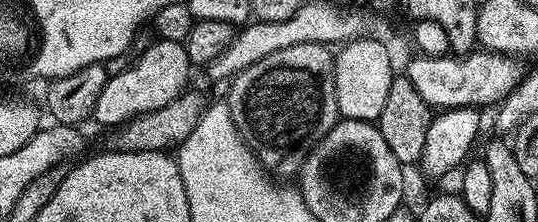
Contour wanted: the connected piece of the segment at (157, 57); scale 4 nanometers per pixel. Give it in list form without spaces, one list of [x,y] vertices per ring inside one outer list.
[[[154,40],[154,45],[149,45],[137,57],[137,62],[130,69],[125,69],[122,73],[117,73],[106,80],[103,91],[99,91],[99,97],[93,108],[93,117],[99,124],[104,127],[112,127],[129,121],[133,117],[138,117],[140,113],[147,111],[155,111],[159,107],[163,107],[167,103],[171,103],[175,98],[186,92],[187,85],[185,83],[189,79],[189,69],[191,70],[191,62],[184,44],[179,41],[162,41]]]

